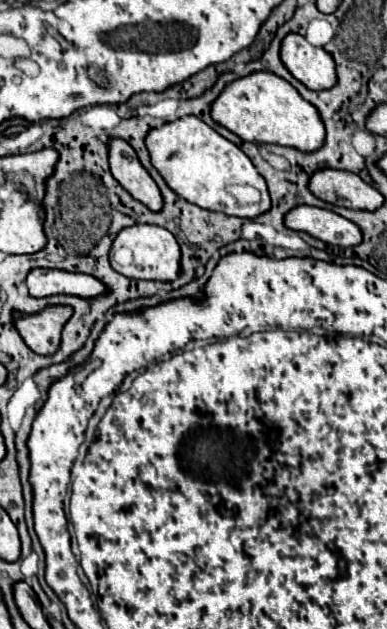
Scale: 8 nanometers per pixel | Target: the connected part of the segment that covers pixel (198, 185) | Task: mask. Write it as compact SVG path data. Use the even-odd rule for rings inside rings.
M181 117L171 123L165 123L163 127L151 129L147 135L147 149L151 153L153 165L163 175L167 185L189 203L243 219L259 217L271 209L267 183L257 173L251 159L237 145L221 137L197 117ZM227 185L251 185L261 193L261 199L257 203L239 205L237 199L227 193Z

